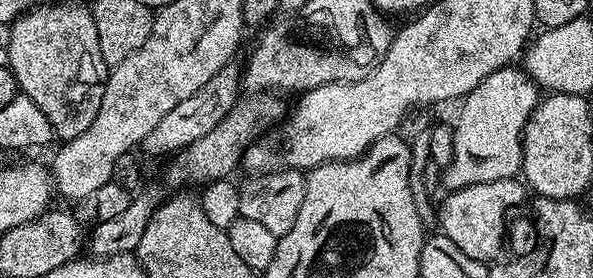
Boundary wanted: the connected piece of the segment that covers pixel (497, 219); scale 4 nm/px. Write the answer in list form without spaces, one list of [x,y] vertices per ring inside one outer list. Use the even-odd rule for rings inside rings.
[[[505,177],[488,183],[476,183],[463,189],[447,192],[442,209],[437,210],[437,224],[442,224],[441,236],[452,239],[464,255],[477,261],[493,262],[502,249],[502,236],[506,233],[506,212],[525,199],[528,189],[521,180]]]

